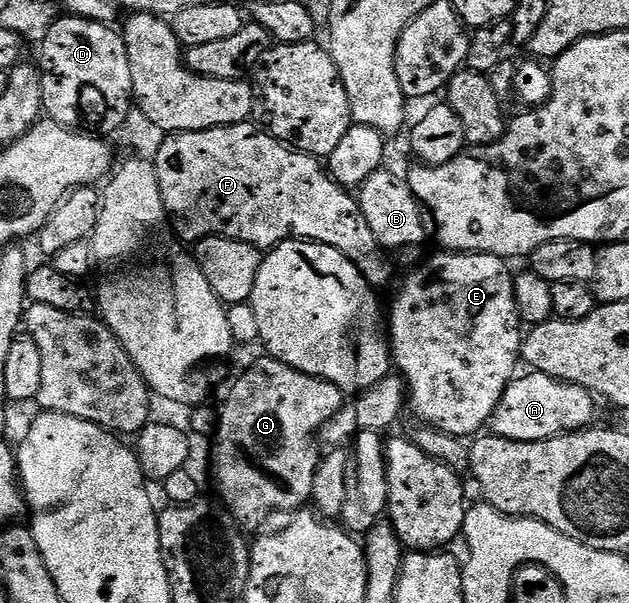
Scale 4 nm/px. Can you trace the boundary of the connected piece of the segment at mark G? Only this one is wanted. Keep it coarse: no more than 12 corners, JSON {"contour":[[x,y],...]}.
{"contour":[[268,356],[230,388],[215,482],[246,532],[310,505],[346,395]]}

